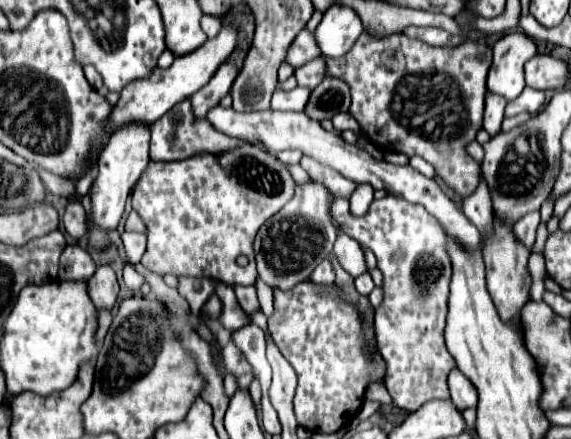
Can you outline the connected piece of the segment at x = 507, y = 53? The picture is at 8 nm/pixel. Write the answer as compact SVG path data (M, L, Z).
M512 31L494 43L494 61L488 71L488 91L516 99L524 89L524 63L538 53L536 43L520 33Z

